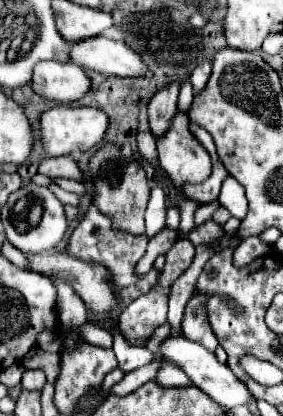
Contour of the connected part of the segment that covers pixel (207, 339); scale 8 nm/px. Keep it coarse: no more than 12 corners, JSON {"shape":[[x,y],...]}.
{"shape":[[194,296],[182,320],[184,336],[214,352],[218,340],[206,322],[206,296]]}

